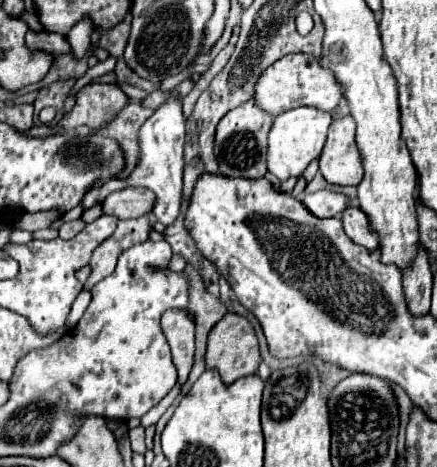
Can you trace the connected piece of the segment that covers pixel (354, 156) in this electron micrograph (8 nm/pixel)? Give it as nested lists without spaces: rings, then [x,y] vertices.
[[[352,116],[334,120],[320,154],[320,172],[332,184],[356,186],[362,180],[362,162],[356,150],[356,124]]]

